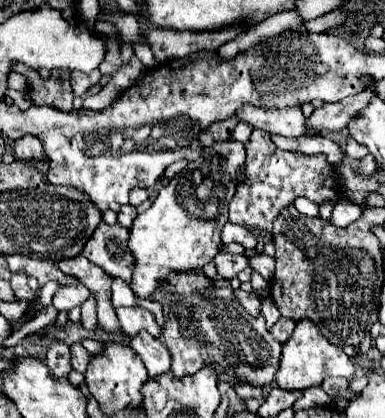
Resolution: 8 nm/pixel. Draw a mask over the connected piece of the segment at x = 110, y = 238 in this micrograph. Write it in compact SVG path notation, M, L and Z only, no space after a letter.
M101 222L99 228L95 228L91 240L87 240L87 244L83 246L81 254L93 264L101 266L107 274L119 276L129 282L133 272L133 256L127 250L127 238L129 230L121 224L109 226Z

